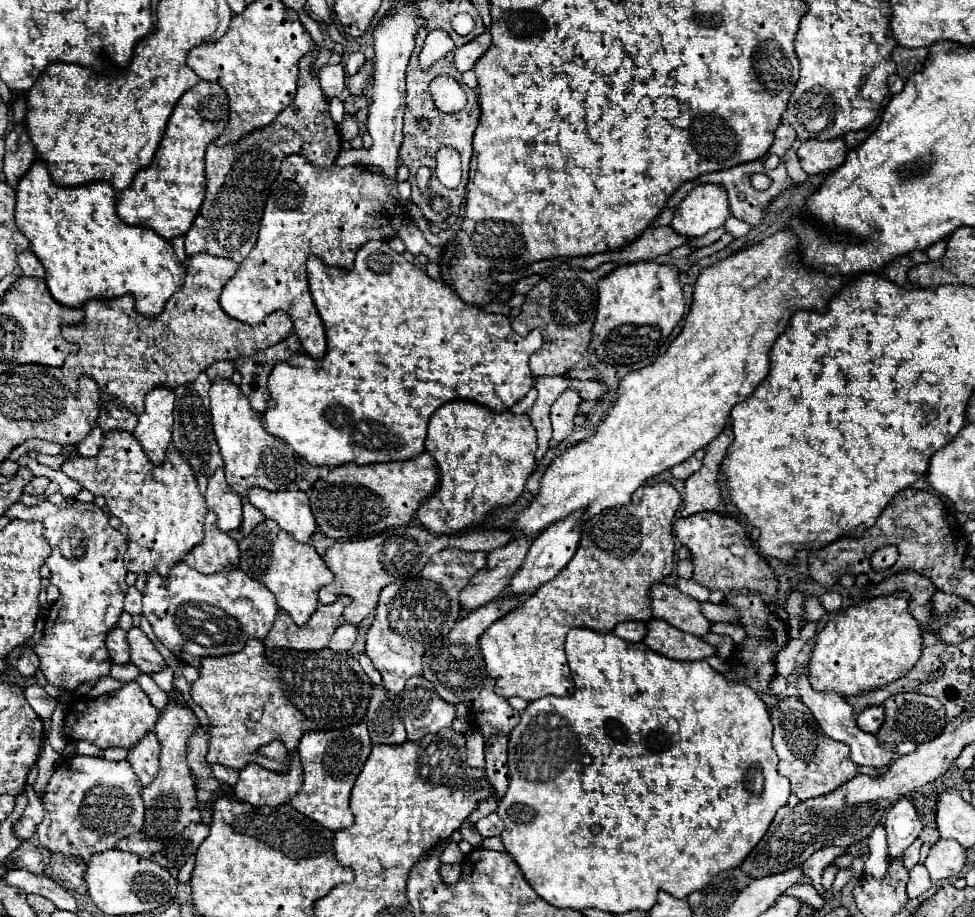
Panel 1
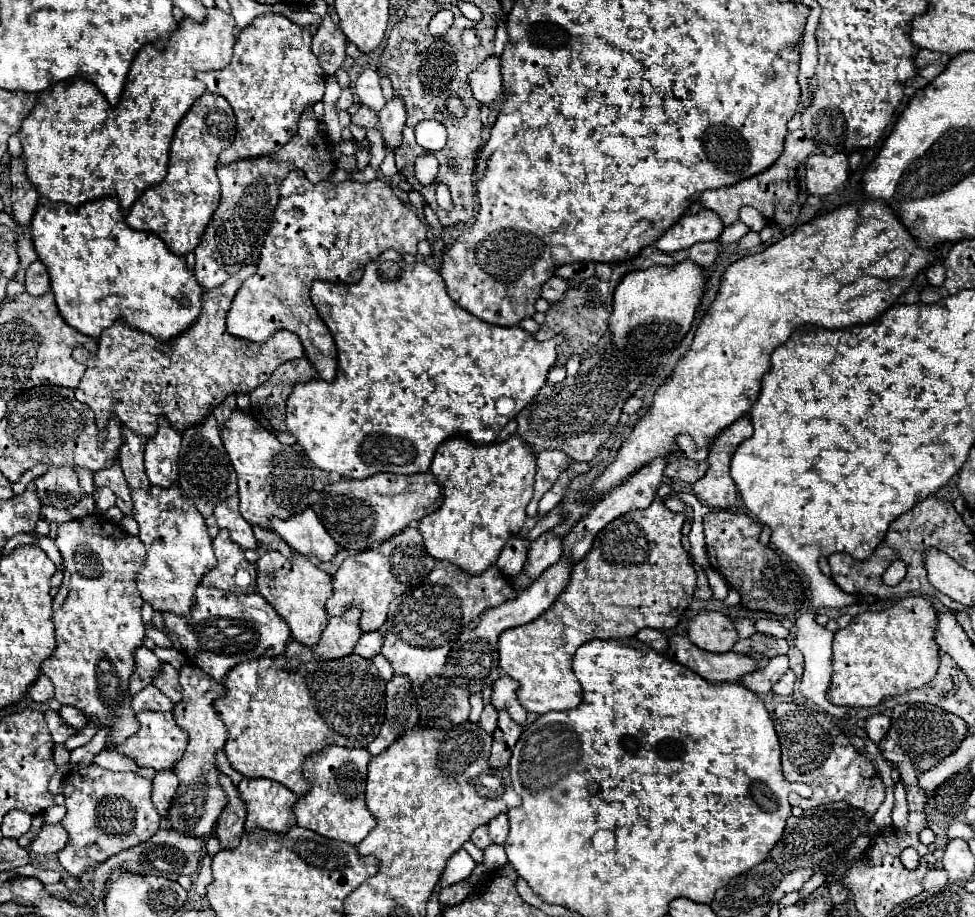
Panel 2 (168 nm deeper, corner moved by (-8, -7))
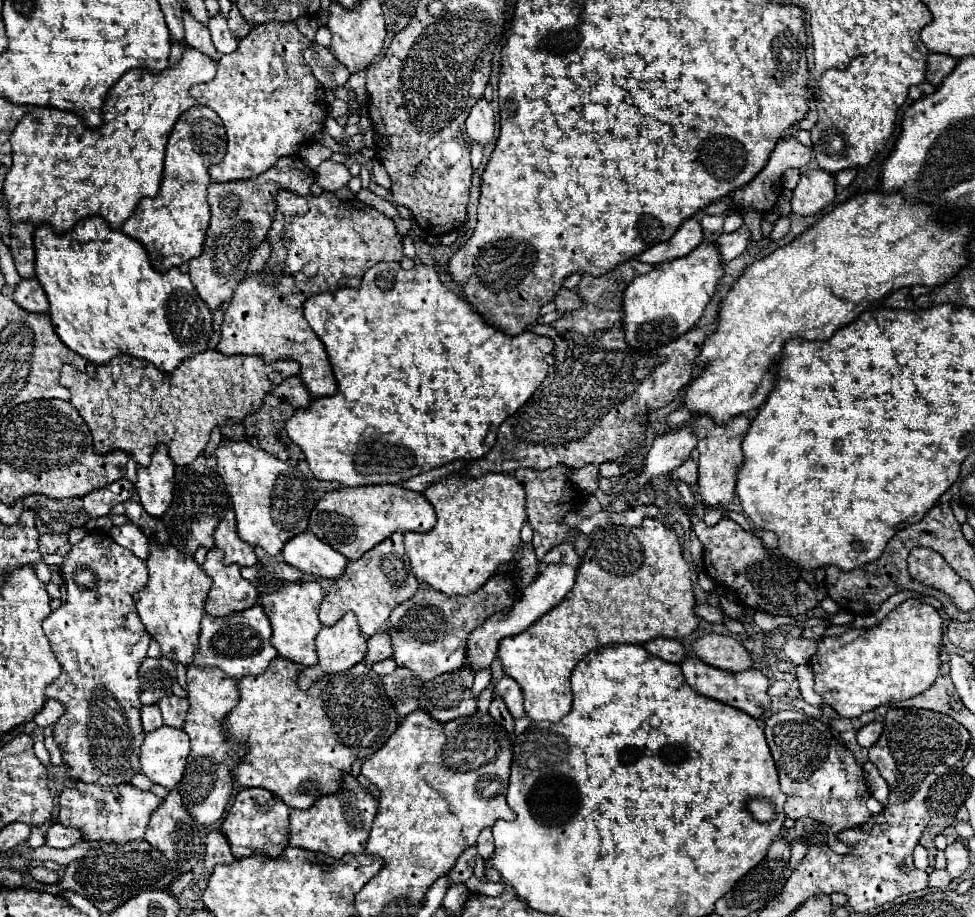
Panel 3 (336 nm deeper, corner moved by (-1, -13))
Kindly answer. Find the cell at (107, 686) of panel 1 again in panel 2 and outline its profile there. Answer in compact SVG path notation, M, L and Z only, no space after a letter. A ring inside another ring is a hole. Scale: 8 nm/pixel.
M167 662L159 664L159 668L153 676L153 686L157 686L165 696L169 696L171 702L179 702L183 698L181 686L179 686L179 670L175 670Z

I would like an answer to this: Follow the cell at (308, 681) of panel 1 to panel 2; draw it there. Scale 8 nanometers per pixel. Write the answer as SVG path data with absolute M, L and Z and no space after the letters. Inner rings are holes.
M349 654L347 658L339 658L339 660L317 660L313 662L313 670L311 670L311 662L309 664L301 664L295 672L293 670L285 670L281 666L281 660L279 658L267 658L267 656L261 656L261 658L255 658L255 660L249 660L249 662L243 662L239 666L235 666L233 670L229 670L229 674L225 676L225 696L221 696L219 700L215 700L215 712L219 714L219 718L225 722L227 730L229 730L229 740L225 744L225 754L231 762L231 766L247 776L247 778L269 778L269 780L275 780L275 782L281 782L283 786L287 786L291 792L295 794L305 794L307 790L307 782L303 778L303 760L315 752L315 750L321 750L323 746L327 744L337 744L337 746L347 746L347 748L353 748L353 746L367 746L373 742L373 738L379 734L379 718L381 718L381 724L383 724L383 716L385 716L385 682L379 678L379 672L377 668L371 664L371 660L367 658L361 658L357 654Z

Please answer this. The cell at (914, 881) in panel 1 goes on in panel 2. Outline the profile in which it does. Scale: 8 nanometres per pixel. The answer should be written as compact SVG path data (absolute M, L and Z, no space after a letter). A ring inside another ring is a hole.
M929 868L929 872L923 878L923 886L943 886L947 884L947 874L945 870L937 870L937 868Z

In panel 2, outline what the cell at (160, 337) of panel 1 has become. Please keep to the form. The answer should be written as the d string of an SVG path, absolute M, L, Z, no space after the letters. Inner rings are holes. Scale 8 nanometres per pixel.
M245 266L223 286L203 292L197 322L167 342L159 342L151 334L133 330L123 320L117 320L101 332L95 352L77 346L73 358L83 362L87 370L75 390L75 398L95 412L97 426L105 428L107 420L117 416L135 434L153 436L157 416L165 416L177 430L185 430L185 426L201 422L227 394L247 394L265 382L279 364L301 358L303 346L289 330L277 330L265 344L231 336L225 330L225 316L233 296L253 272L255 266Z

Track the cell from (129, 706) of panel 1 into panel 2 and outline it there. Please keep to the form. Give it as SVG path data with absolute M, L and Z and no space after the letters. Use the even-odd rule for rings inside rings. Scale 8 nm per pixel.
M145 710L139 712L137 716L139 722L139 732L125 738L125 742L115 744L115 742L107 742L107 750L115 750L119 754L127 754L129 758L133 758L137 762L137 766L149 766L153 770L167 770L173 766L175 760L181 758L183 750L185 750L185 742L187 742L187 734L175 724L173 714L171 712L153 712L153 710Z

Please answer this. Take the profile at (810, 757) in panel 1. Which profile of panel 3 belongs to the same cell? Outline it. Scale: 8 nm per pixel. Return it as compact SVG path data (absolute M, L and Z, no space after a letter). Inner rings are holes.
M800 710L772 714L766 720L764 732L780 772L780 788L784 794L788 794L784 804L786 816L792 820L812 818L814 822L820 822L826 844L838 854L850 852L846 844L836 840L836 834L846 828L856 828L870 818L866 808L870 790L854 754L834 738L826 722L810 718Z

